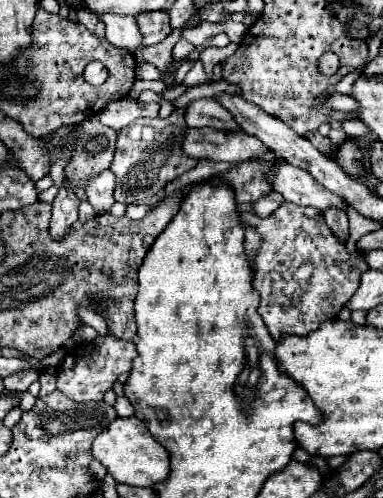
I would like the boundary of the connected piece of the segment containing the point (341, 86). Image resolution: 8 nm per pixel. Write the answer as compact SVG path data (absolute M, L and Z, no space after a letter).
M365 65L359 67L359 69L355 69L355 71L351 71L349 75L345 75L345 77L335 85L335 91L337 91L337 93L349 93L349 87L351 87L353 81L363 73L363 69L365 69Z

